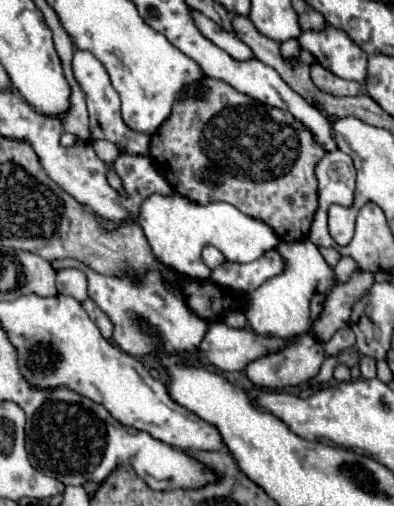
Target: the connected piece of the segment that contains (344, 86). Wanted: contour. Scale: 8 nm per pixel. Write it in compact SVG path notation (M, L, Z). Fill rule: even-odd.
M316 62L310 66L310 78L322 92L328 92L328 94L334 94L334 96L356 96L362 90L358 82L342 80L338 76L334 76L332 72L324 70Z

